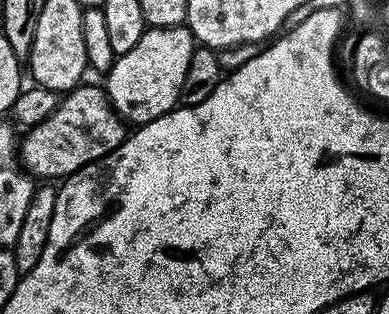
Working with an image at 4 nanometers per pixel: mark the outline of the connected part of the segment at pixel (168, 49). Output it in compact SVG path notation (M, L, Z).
M186 26L179 28L148 28L134 50L117 56L112 69L106 73L108 100L121 120L132 126L154 122L162 114L177 107L182 90L182 78L190 66L190 54L198 47L198 41Z

